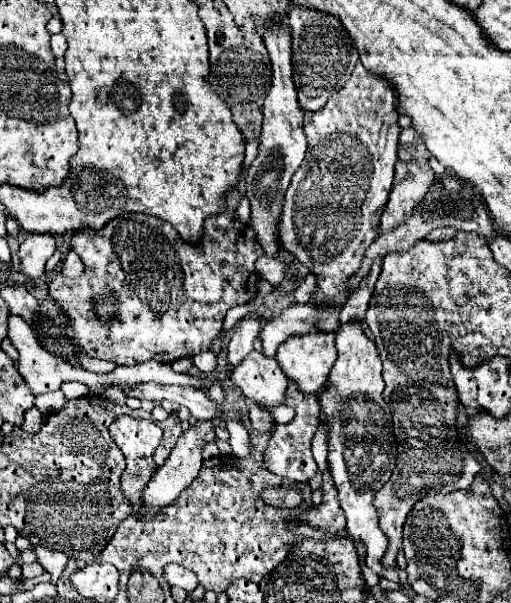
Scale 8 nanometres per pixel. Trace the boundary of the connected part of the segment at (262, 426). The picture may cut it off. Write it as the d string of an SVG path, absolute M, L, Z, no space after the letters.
M251 408L249 410L249 420L255 430L259 432L269 432L273 428L275 421L269 412L263 412L261 408Z

